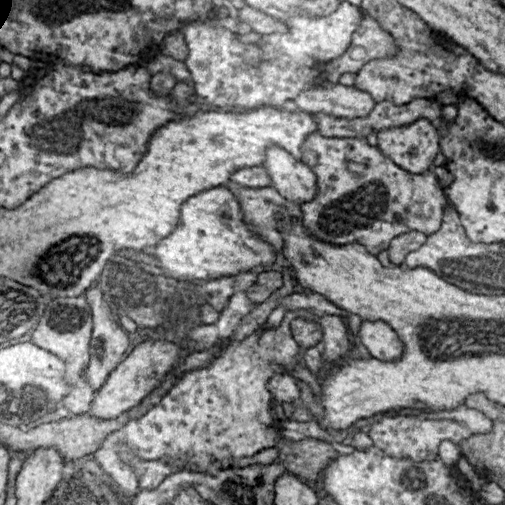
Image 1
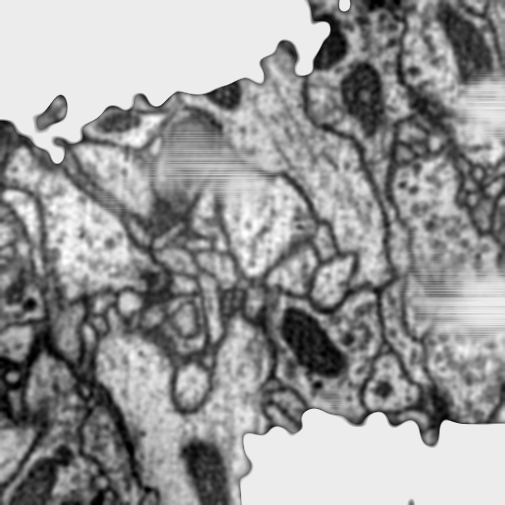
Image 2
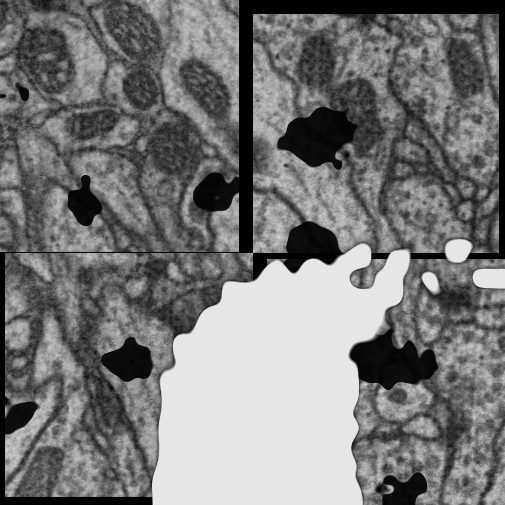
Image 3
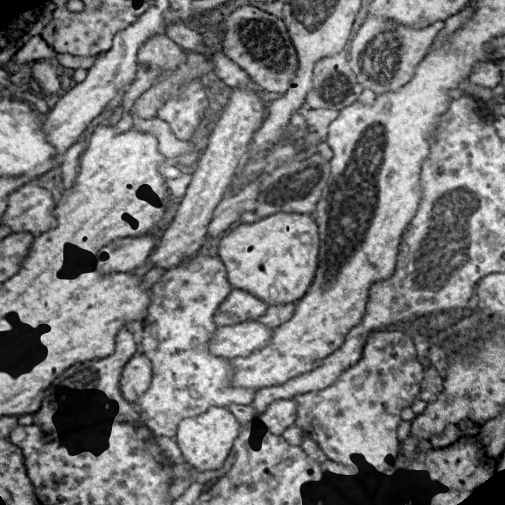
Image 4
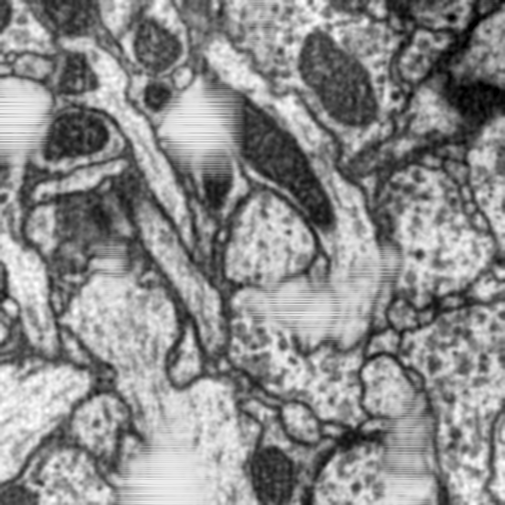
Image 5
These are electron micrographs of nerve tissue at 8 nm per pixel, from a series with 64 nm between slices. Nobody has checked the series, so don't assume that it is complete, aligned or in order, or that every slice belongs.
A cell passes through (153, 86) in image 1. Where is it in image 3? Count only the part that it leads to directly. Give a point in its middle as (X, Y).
(411, 152)

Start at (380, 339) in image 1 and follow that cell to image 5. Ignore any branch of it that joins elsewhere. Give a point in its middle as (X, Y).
(187, 361)

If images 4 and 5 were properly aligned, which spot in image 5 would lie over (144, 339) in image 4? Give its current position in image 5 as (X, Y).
(269, 390)

